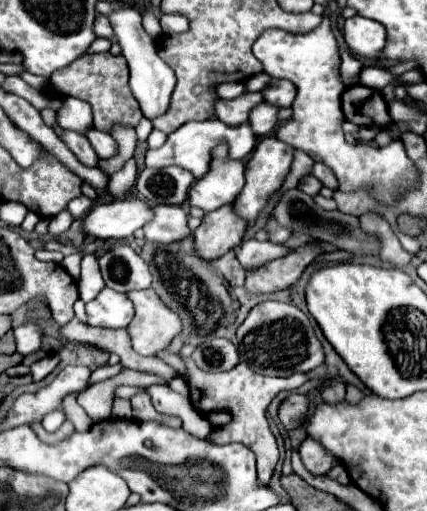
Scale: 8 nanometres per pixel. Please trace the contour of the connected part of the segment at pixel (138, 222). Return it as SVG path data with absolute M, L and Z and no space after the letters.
M125 198L109 204L95 204L83 218L83 232L99 240L129 238L153 218L153 206L141 198Z

